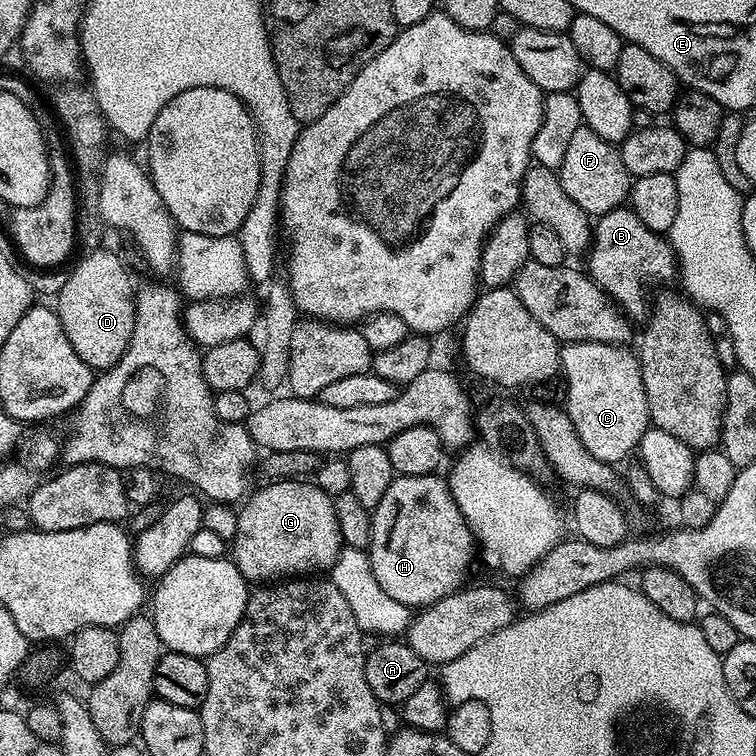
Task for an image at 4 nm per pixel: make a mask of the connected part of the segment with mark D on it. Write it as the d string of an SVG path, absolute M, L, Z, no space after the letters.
M92 251L96 252L90 253L61 286L54 312L80 361L89 370L107 370L114 367L128 349L136 301L132 280L123 264L110 252Z

